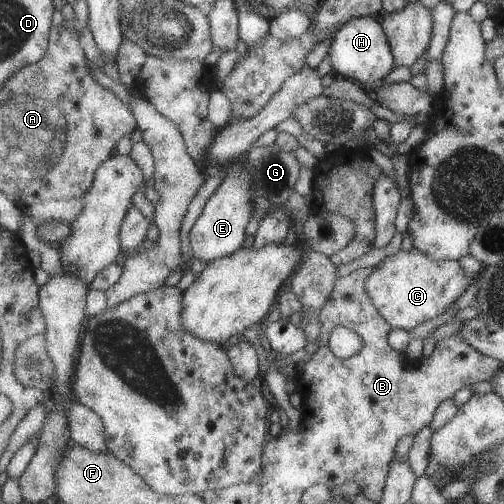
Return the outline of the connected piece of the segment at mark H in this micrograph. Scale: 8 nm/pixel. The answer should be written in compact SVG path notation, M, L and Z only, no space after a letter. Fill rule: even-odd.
M371 16L351 19L335 34L329 54L335 76L343 76L363 85L379 84L396 67L392 45L382 22Z

